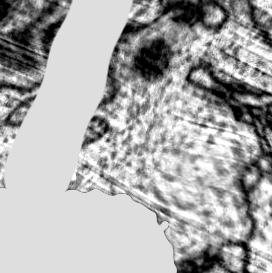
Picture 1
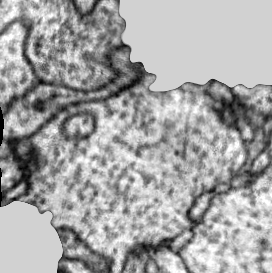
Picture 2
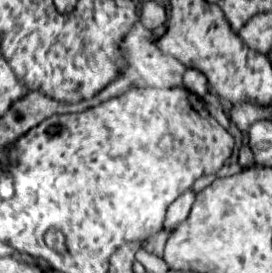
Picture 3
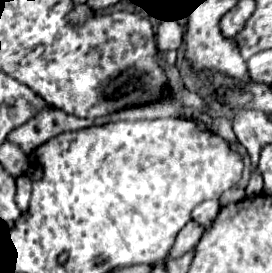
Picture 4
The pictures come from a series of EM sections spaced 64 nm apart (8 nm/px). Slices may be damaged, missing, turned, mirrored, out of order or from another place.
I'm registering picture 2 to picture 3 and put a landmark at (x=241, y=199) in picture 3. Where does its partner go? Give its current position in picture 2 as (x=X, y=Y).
(x=253, y=210)

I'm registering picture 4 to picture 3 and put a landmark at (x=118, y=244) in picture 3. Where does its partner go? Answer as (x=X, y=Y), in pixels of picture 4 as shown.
(x=131, y=262)

